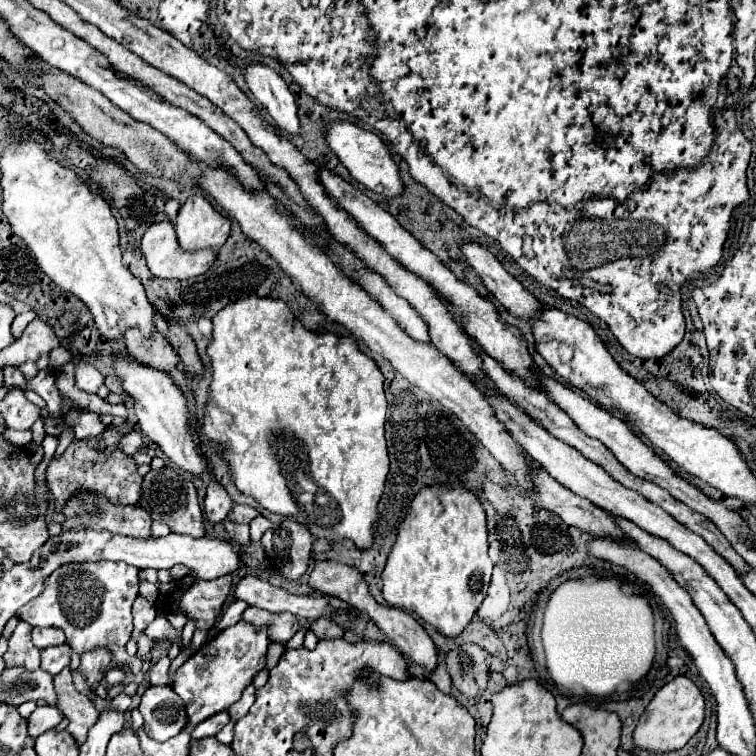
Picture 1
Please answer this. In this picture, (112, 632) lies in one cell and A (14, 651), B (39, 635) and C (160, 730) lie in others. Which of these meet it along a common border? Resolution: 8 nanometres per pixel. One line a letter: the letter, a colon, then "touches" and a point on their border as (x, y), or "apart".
A: touches (27, 623)
B: touches (53, 627)
C: apart

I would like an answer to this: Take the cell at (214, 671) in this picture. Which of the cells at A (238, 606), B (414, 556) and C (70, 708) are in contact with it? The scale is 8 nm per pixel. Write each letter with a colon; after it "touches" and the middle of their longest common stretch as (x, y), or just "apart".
A: touches (231, 625)
B: apart
C: apart

